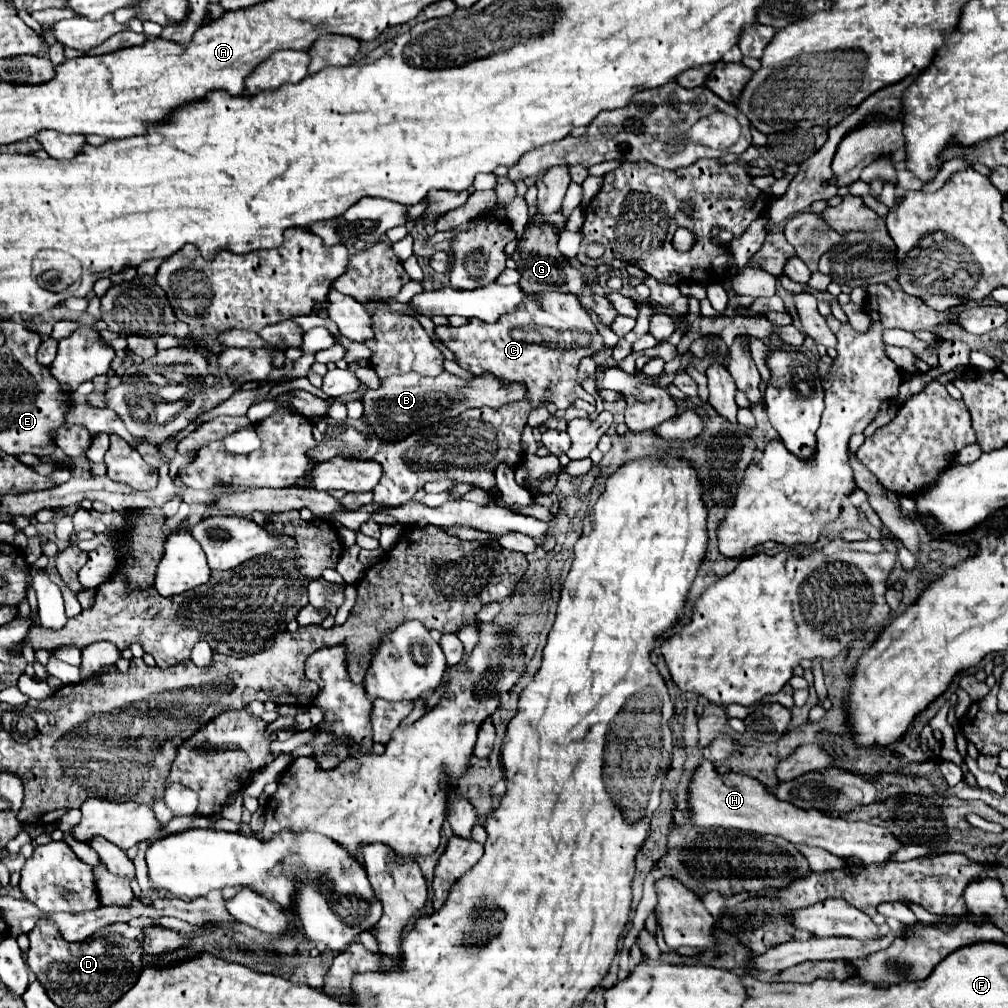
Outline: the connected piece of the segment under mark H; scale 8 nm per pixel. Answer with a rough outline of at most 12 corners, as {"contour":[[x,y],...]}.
{"contour":[[703,760],[689,786],[695,826],[819,846],[883,866],[887,828],[801,810],[745,774]]}

